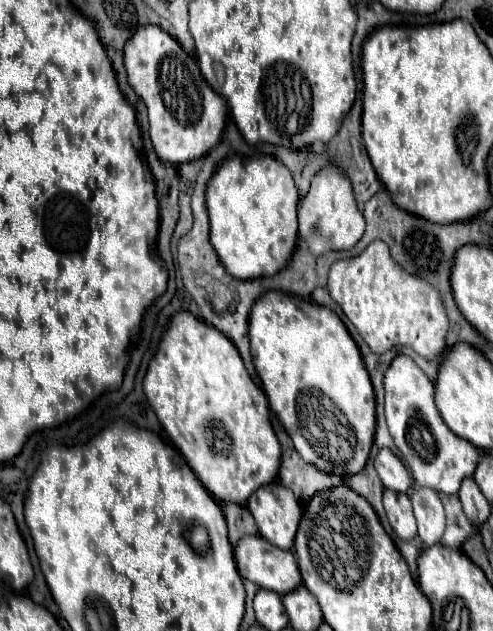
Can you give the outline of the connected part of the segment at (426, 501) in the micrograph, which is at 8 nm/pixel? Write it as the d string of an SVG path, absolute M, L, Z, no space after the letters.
M414 484L410 488L410 500L414 506L414 516L418 520L420 540L424 542L424 546L438 544L446 528L444 506L438 492L434 488Z

